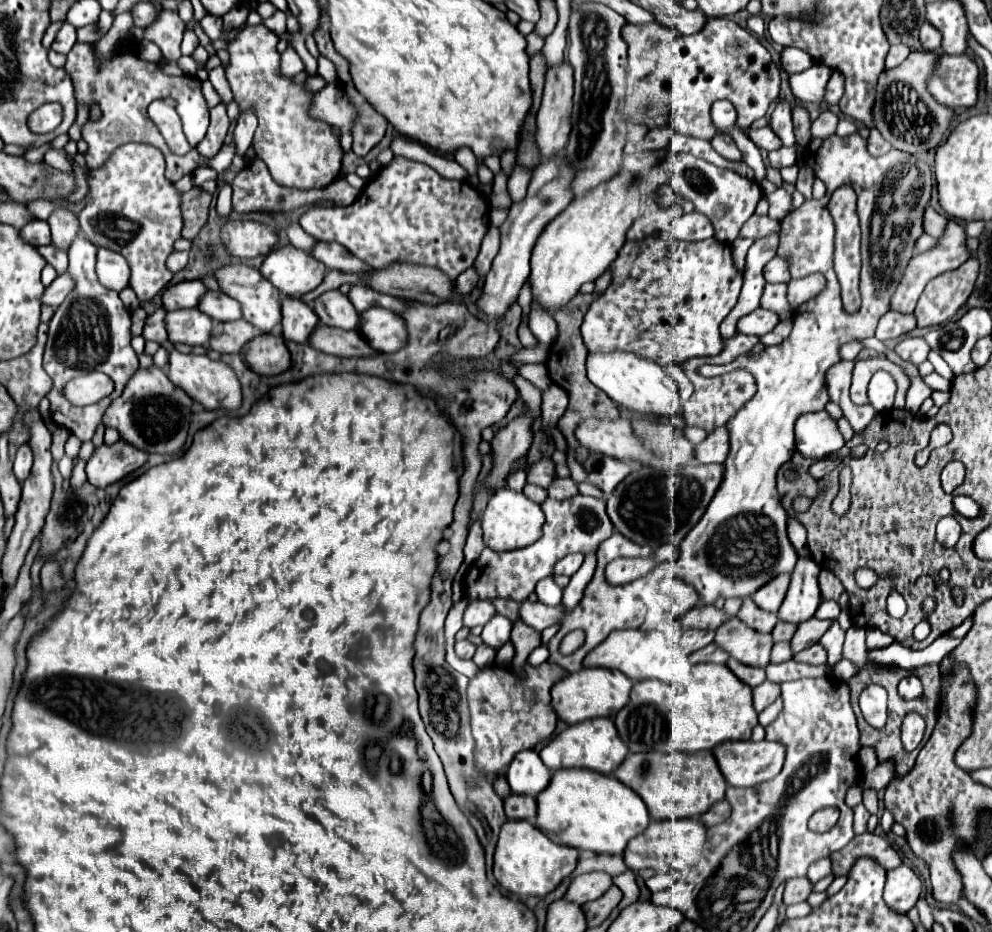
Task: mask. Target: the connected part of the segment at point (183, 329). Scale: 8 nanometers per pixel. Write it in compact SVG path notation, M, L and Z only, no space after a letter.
M198 308L174 310L166 314L166 332L172 344L204 346L210 340L212 320Z

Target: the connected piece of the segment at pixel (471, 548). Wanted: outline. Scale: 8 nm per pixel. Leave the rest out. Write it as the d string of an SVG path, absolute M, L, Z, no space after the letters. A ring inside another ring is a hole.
M476 520L470 526L470 534L466 540L466 548L464 548L464 562L472 564L474 560L478 560L478 554L486 548L484 540L482 540L482 528L480 528L480 520Z

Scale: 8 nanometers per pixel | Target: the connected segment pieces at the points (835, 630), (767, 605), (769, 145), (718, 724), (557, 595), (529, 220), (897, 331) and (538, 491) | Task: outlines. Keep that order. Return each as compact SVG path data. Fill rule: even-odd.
M834 620L832 626L828 628L828 632L822 636L820 644L826 648L828 652L828 666L834 666L836 662L842 660L842 644L844 644L844 630L838 626L838 622Z
M780 574L776 576L774 580L770 580L766 586L762 586L754 596L754 604L766 612L778 612L784 596L786 596L786 590L788 590L788 582L790 582L790 576L788 574Z
M770 126L760 128L760 130L748 128L746 132L748 132L748 136L756 142L758 148L764 148L764 150L768 150L768 152L770 152L770 150L778 150L778 148L782 148L782 142L778 142L778 138L776 138L776 134L770 130Z
M696 664L692 666L692 684L678 692L660 680L642 680L634 682L630 692L630 702L616 714L614 724L620 738L626 742L630 752L642 750L662 750L662 752L700 752L712 750L716 744L726 740L748 740L752 728L758 724L758 714L752 706L752 690L742 684L726 666L722 664Z
M544 578L536 584L536 596L538 596L538 602L542 604L548 604L548 606L556 606L562 602L562 588L554 584L554 578Z
M560 154L558 158L554 158L554 162L542 162L542 166L536 166L536 170L532 172L532 180L528 184L528 194L522 202L514 202L506 222L500 226L500 252L492 262L490 272L486 274L486 284L484 284L484 294L478 300L478 308L494 318L500 318L508 306L518 298L518 292L522 288L522 284L528 280L530 276L530 254L534 248L536 238L540 236L540 232L546 228L546 224L558 216L574 198L574 194L570 194L570 178L574 178L574 170L570 170L570 166L566 166L566 156Z
M892 310L880 318L878 328L876 328L876 338L878 340L892 340L902 334L908 334L914 328L916 328L914 314L900 314L900 312Z
M526 484L526 486L524 486L524 494L526 494L526 498L530 498L530 500L534 500L534 502L538 502L538 504L546 498L546 490L544 490L544 488L538 488L538 486L534 486L534 484Z

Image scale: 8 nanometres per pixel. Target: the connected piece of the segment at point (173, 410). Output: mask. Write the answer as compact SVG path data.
M138 368L138 372L126 384L122 396L108 406L104 426L116 428L122 440L138 446L140 450L146 450L148 454L176 454L186 442L192 418L190 406L192 398L184 390L174 386L162 368Z

